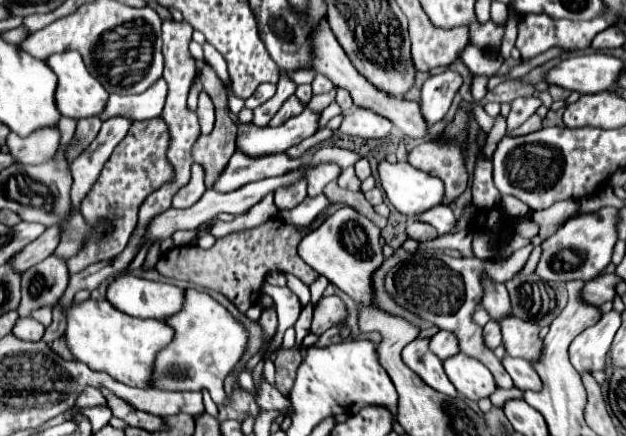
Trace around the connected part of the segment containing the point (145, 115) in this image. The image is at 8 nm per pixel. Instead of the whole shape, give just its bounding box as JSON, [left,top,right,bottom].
[100,79,166,121]

